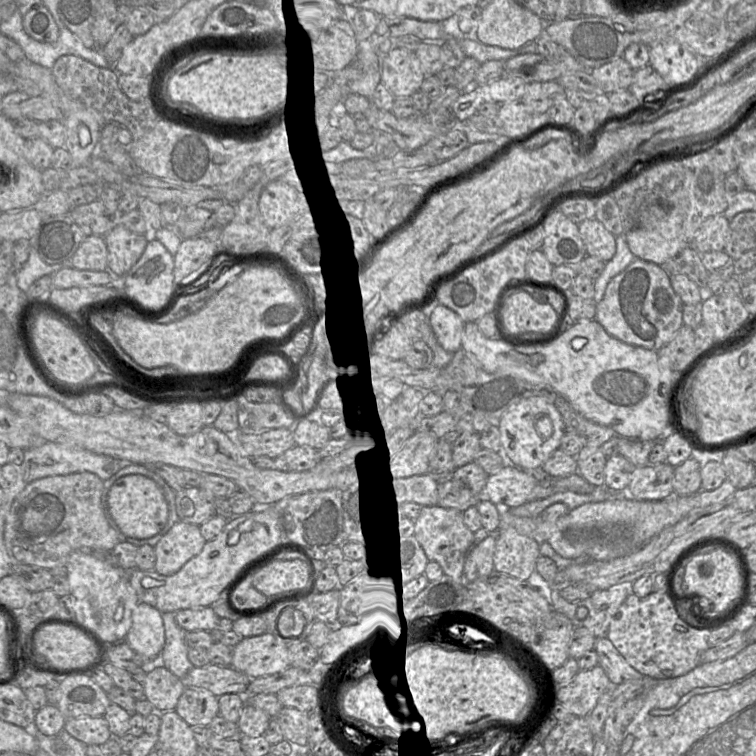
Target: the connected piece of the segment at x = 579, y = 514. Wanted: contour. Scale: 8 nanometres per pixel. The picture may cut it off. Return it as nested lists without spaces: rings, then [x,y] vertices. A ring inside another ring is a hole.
[[[726,479],[715,490],[701,490],[688,496],[672,495],[663,500],[637,500],[624,493],[624,497],[583,504],[556,521],[544,521],[540,516],[516,516],[509,509],[502,509],[499,529],[515,529],[539,544],[547,542],[557,554],[567,559],[590,557],[592,560],[612,560],[640,550],[663,529],[676,524],[688,513],[720,503],[735,491],[736,488]]]

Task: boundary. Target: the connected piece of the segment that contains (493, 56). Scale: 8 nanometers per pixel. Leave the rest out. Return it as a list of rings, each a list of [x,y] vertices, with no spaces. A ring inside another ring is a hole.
[[[465,37],[460,40],[460,45],[466,56],[476,59],[479,63],[490,60],[501,60],[505,62],[509,58],[519,54],[538,53],[535,41],[513,50],[483,44],[474,37]]]

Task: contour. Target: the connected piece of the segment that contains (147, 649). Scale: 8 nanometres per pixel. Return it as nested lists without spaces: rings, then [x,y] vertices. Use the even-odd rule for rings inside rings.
[[[139,602],[133,611],[125,641],[145,658],[145,663],[158,661],[165,645],[162,613],[149,604]]]

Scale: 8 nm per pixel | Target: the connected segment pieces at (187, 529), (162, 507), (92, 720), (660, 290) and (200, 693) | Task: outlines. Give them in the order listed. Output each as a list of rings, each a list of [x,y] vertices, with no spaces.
[[[179,520],[154,546],[154,571],[165,576],[175,574],[201,552],[205,543],[199,526]]]
[[[141,474],[118,478],[108,490],[107,504],[122,534],[133,539],[145,540],[159,534],[168,520],[168,504],[161,488],[153,479]]]
[[[104,717],[66,718],[64,730],[86,745],[102,745],[113,737]]]
[[[636,258],[610,280],[603,299],[597,304],[595,320],[616,339],[657,351],[684,324],[683,305],[671,286],[668,272],[661,265]]]
[[[187,687],[174,710],[190,727],[208,727],[219,715],[218,697],[207,690]]]

